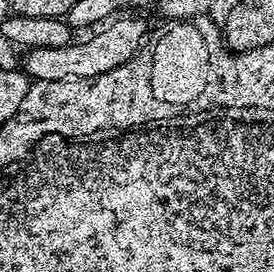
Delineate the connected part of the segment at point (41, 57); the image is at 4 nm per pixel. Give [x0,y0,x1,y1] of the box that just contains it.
[21,18,149,81]

